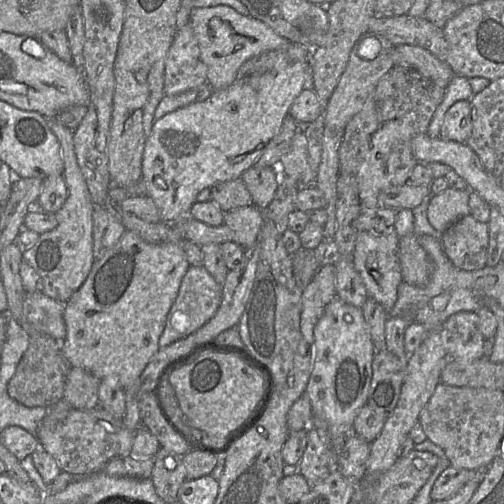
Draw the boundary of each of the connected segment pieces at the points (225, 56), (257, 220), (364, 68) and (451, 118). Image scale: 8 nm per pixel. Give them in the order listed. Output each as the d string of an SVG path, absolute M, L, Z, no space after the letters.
M227 5L193 8L189 21L200 49L200 58L207 68L207 81L212 91L233 84L239 68L248 59L264 52L285 49L290 43L264 22L242 15Z
M254 204L225 212L224 218L224 224L235 233L235 243L244 250L258 239L263 221L263 210Z
M367 32L352 47L348 64L329 98L325 113L324 127L331 131L344 131L349 120L363 107L373 93L379 80L393 67L391 53L393 45L385 37Z
M470 100L455 102L446 112L440 137L445 140L466 143L472 130L472 105Z

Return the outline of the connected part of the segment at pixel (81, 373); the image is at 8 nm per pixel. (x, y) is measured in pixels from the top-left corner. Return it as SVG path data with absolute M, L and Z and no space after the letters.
M72 367L65 377L63 400L76 410L91 410L98 407L100 381L85 369Z

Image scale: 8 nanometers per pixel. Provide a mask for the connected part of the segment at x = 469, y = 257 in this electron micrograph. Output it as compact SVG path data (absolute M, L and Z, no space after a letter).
M470 213L441 233L443 251L450 262L466 272L486 266L489 244L488 223L477 221Z

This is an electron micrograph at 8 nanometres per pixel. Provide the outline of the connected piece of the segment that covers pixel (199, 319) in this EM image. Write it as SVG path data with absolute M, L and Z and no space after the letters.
M204 265L191 266L182 279L177 298L169 311L159 346L164 348L197 331L216 314L221 300L222 285L213 278Z

